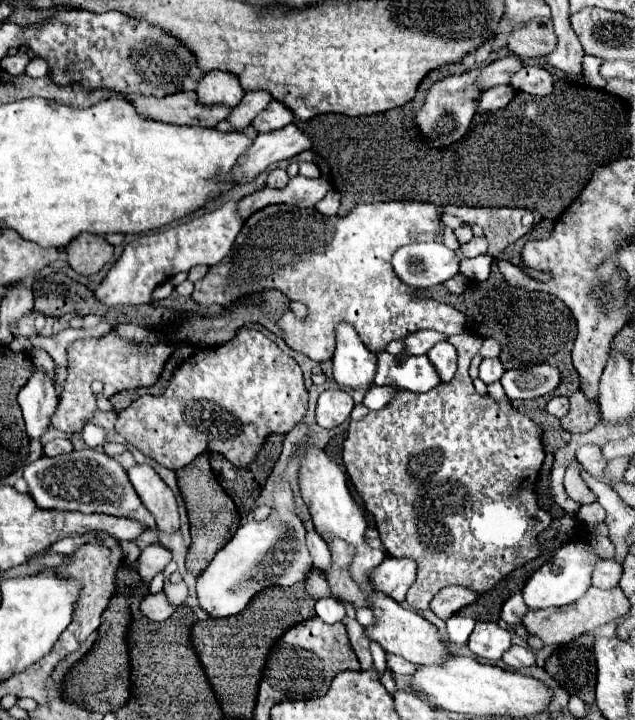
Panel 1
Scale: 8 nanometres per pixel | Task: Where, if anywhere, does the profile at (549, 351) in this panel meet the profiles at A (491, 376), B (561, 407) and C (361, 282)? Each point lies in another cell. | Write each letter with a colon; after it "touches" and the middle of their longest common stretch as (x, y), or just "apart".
A: touches (501, 363)
B: touches (561, 395)
C: touches (455, 309)

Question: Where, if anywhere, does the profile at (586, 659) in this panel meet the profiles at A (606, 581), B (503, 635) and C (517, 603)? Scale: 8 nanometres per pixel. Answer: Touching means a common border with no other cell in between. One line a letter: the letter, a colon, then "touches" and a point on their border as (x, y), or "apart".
A: apart
B: apart
C: apart

